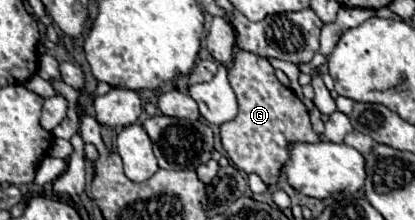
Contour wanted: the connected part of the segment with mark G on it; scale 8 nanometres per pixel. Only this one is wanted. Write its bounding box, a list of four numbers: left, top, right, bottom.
[220,52,320,186]

